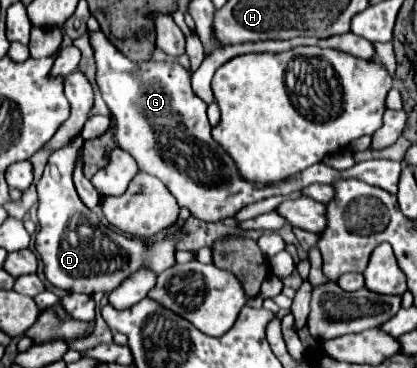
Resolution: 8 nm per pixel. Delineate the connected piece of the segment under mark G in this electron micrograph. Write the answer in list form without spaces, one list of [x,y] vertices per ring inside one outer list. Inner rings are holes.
[[[101,30],[91,32],[91,46],[97,62],[97,84],[113,114],[119,146],[137,160],[143,172],[159,178],[181,208],[187,208],[191,216],[203,222],[229,218],[239,208],[269,196],[291,196],[313,182],[333,184],[339,178],[359,178],[367,184],[397,194],[401,162],[395,160],[359,162],[343,172],[337,172],[325,164],[315,164],[303,172],[297,172],[293,178],[273,182],[271,186],[249,182],[241,176],[233,158],[229,158],[223,146],[211,136],[211,126],[205,114],[207,104],[193,94],[189,74],[181,64],[153,60],[135,64],[123,56],[105,38],[105,34],[101,34]]]

